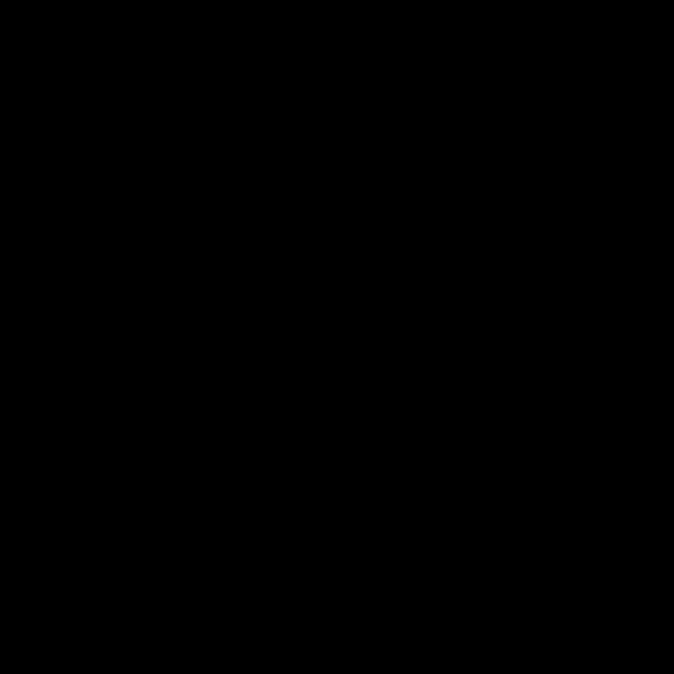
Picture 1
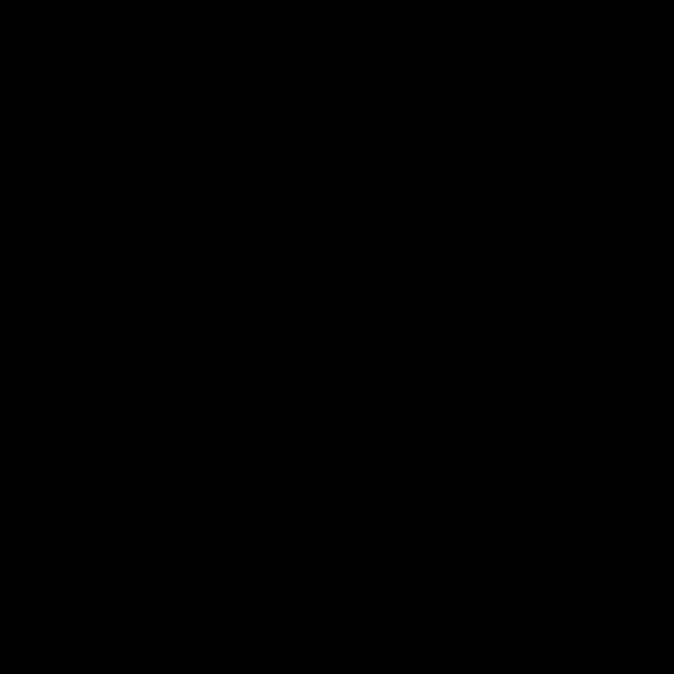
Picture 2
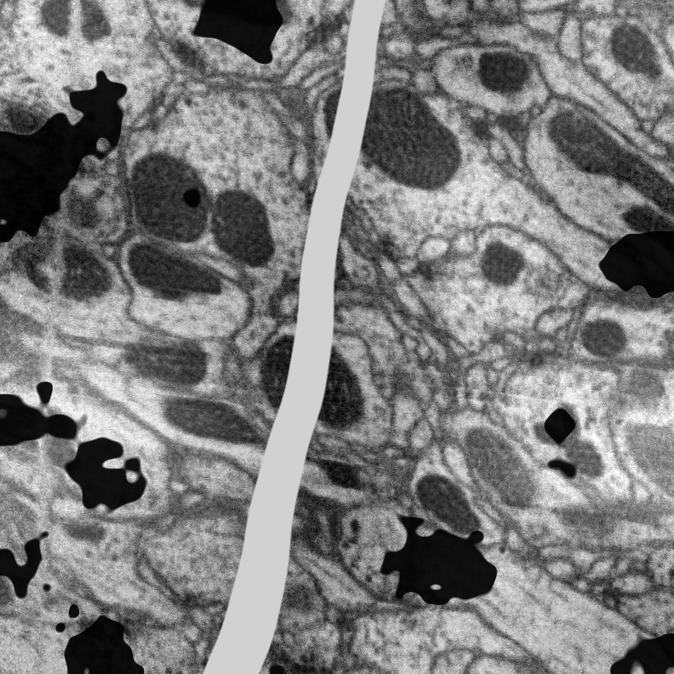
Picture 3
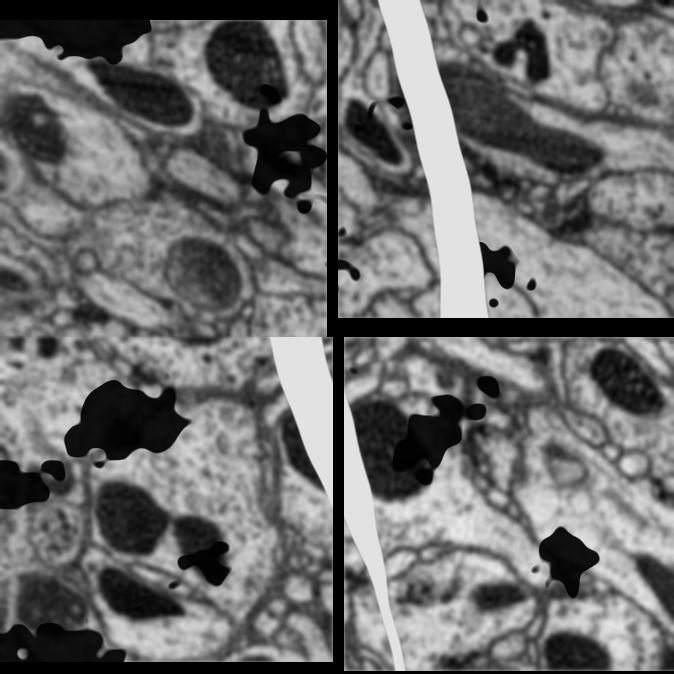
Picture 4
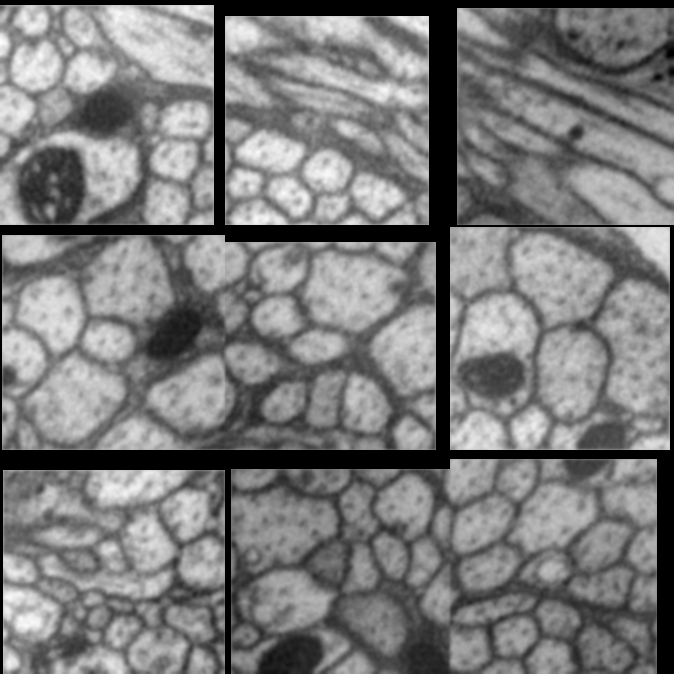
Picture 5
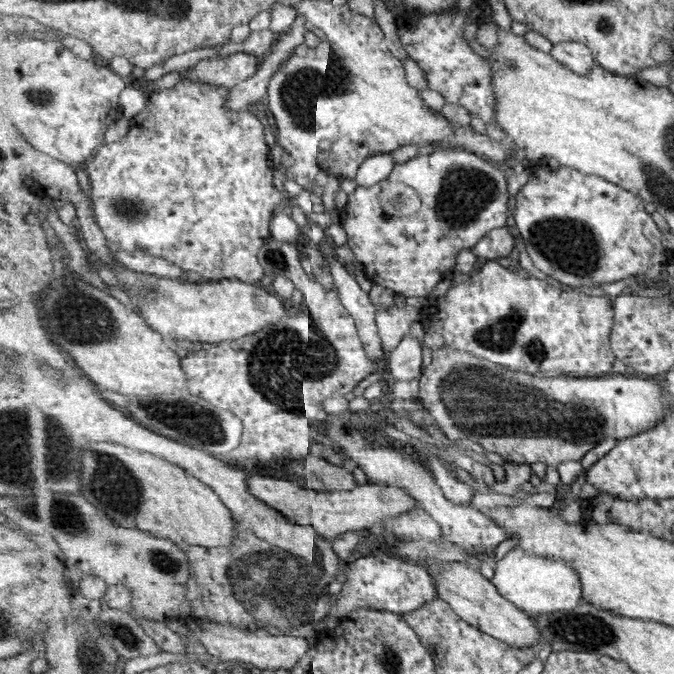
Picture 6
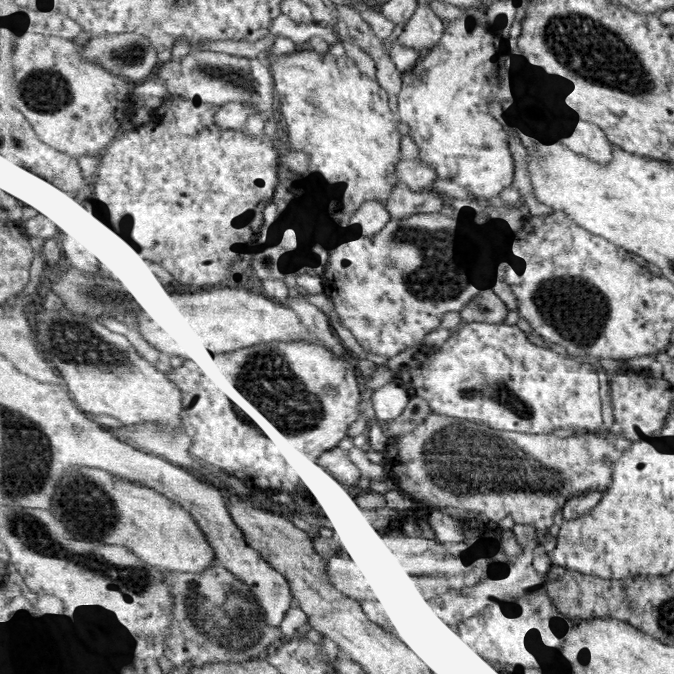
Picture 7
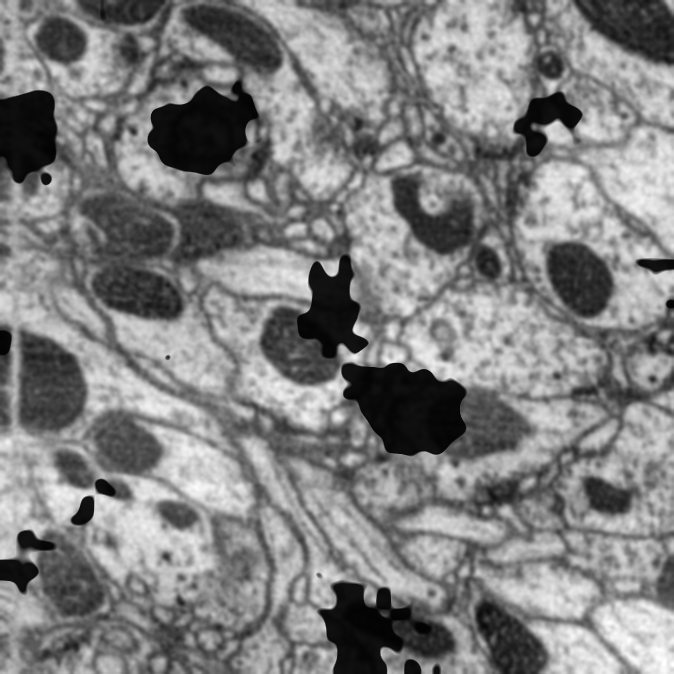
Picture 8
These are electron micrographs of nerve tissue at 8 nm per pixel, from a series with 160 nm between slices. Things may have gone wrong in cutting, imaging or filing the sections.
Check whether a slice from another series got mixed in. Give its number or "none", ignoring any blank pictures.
5

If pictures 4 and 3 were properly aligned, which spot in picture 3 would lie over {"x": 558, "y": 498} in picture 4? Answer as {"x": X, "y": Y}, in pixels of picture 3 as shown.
{"x": 591, "y": 179}

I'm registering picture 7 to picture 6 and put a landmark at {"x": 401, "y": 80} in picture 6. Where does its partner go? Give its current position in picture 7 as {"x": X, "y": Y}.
{"x": 397, "y": 137}

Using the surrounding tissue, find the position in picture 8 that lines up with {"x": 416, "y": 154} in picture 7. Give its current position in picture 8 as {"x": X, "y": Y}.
{"x": 427, "y": 103}

